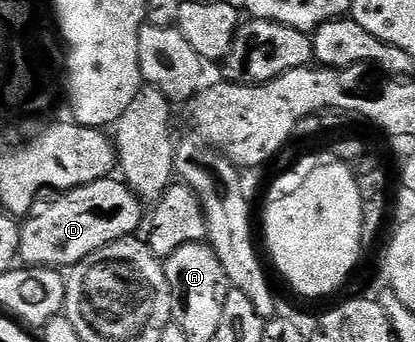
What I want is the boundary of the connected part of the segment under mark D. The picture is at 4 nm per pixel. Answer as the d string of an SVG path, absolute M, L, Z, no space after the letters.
M119 178L71 188L54 198L56 200L44 212L36 211L22 221L19 229L19 260L24 265L70 270L106 244L122 240L125 236L135 236L143 220L144 201Z

